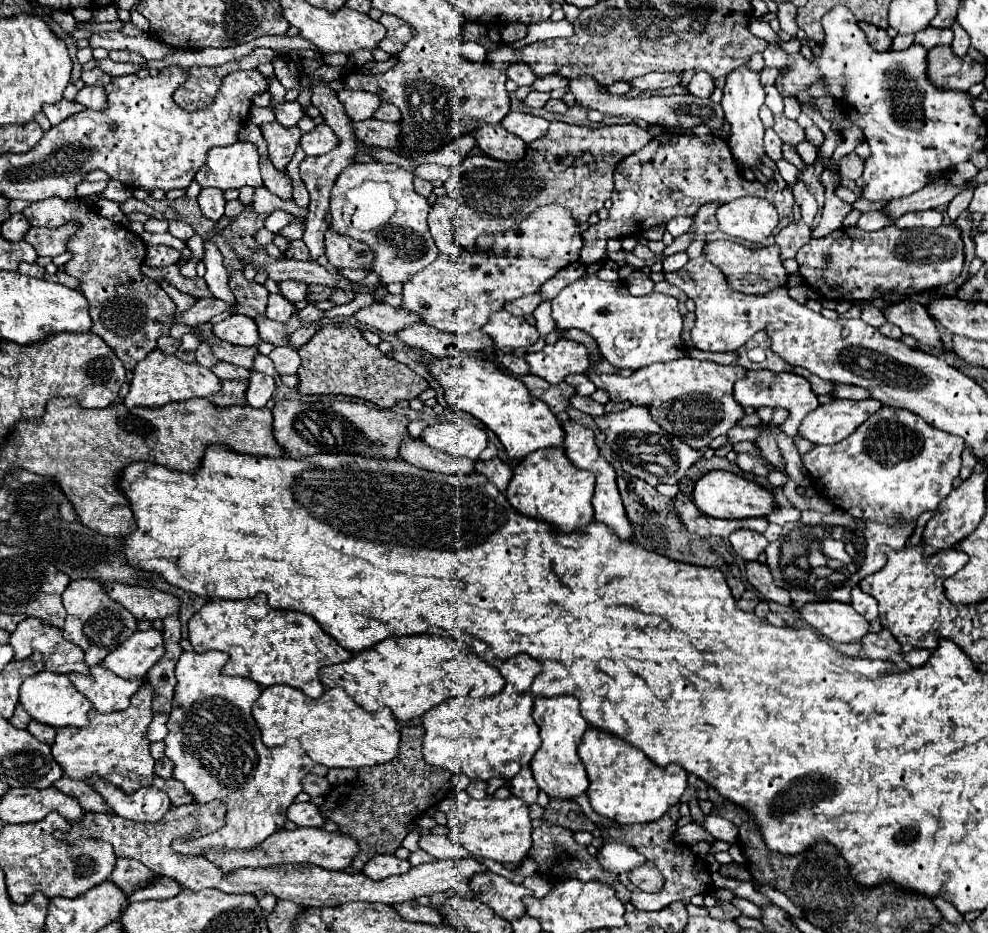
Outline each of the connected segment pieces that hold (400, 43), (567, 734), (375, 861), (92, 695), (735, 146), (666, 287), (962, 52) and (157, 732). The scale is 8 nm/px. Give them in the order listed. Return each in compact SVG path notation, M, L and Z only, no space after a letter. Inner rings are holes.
M381 15L379 23L387 29L387 35L379 43L379 47L383 51L387 51L389 55L401 53L405 49L405 45L409 43L409 39L413 37L413 27L395 15Z
M563 695L551 699L535 699L533 717L541 729L541 739L543 739L541 749L531 759L531 771L539 789L543 789L553 799L575 799L583 795L589 787L589 781L585 767L577 755L577 745L589 725L581 717L577 697Z
M377 855L365 867L363 873L371 879L387 879L391 875L401 875L411 869L409 861L397 859L395 855Z
M95 665L89 675L71 673L69 677L71 683L81 693L85 693L85 697L99 713L111 713L129 707L131 695L145 683L143 679L123 679L101 665Z
M741 67L727 75L727 83L723 87L723 99L721 99L725 119L731 123L731 135L729 135L727 143L729 143L733 157L747 169L759 169L761 159L765 155L765 149L763 149L765 129L759 119L759 107L763 105L763 99L765 99L765 93L763 93L757 73L749 71L747 67Z
M661 281L661 283L655 283L655 287L653 287L653 291L655 293L663 293L665 295L673 295L675 299L679 299L680 302L687 301L687 295L679 289L679 287L675 287L675 285L671 285L671 283L667 283L667 281Z
M957 21L951 25L951 29L953 29L953 33L955 33L955 39L953 39L953 43L951 43L951 49L953 49L955 55L965 57L965 55L967 55L967 49L969 49L969 35L961 29L961 25L957 25Z
M155 713L153 715L153 721L149 725L149 731L147 731L147 741L149 743L155 743L155 741L163 741L169 733L167 729L167 719L169 719L169 713Z

